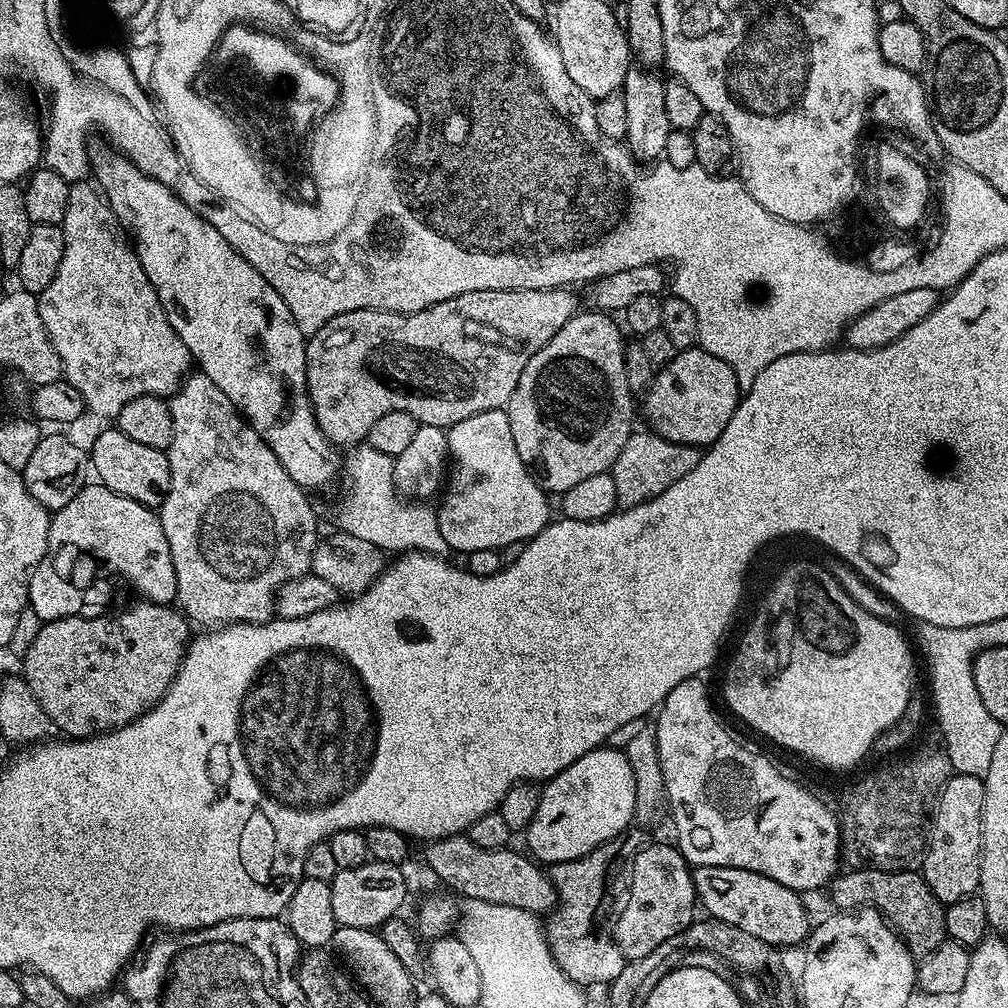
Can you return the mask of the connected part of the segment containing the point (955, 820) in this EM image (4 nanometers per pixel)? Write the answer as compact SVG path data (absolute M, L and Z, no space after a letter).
M954 774L940 792L930 824L930 847L924 853L922 875L930 890L947 906L973 895L980 886L980 843L982 842L982 806L984 805L984 781L979 776Z

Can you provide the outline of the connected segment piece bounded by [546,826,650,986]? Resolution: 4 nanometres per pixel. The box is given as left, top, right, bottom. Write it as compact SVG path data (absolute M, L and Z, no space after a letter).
M629 827L623 836L615 836L598 846L590 854L577 860L567 860L553 864L550 868L552 885L556 887L558 907L547 917L546 935L554 962L569 976L575 984L603 984L608 986L618 977L625 963L624 955L615 939L604 932L596 933L596 911L604 900L604 883L608 880L608 871L616 860L616 855L625 848L628 854L635 854L650 843L647 827Z

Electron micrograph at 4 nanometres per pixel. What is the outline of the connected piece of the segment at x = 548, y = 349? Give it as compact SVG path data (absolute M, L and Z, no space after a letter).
M580 310L576 315L526 362L518 386L506 405L510 418L510 434L518 446L518 458L534 473L545 493L562 494L570 486L578 486L582 478L609 471L613 462L626 446L626 438L634 431L632 425L632 400L634 394L628 385L625 333L615 324L611 315L595 310Z

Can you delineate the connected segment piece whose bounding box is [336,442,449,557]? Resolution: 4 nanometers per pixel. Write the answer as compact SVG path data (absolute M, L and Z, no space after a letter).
M367 442L349 452L352 453L342 460L344 497L336 512L339 531L354 534L354 538L362 538L365 542L374 542L374 546L388 554L428 552L432 556L443 557L449 546L446 538L442 538L442 530L438 530L435 511L431 507L428 509L427 503L402 499L394 482L393 457L382 454L382 450L374 450Z

